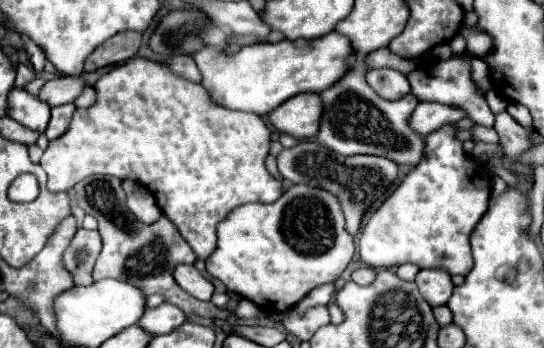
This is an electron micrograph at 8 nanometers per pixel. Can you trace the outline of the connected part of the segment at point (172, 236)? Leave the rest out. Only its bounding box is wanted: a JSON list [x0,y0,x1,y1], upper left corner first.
[74,175,230,319]

